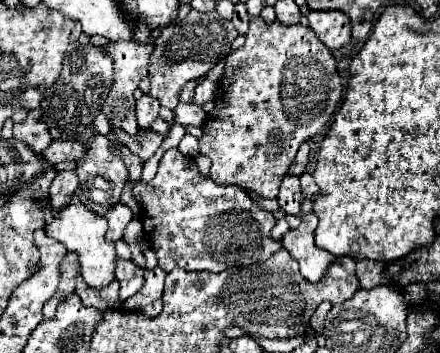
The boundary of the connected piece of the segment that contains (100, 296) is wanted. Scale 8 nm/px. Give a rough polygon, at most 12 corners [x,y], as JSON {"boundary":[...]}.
{"boundary":[[77,276],[75,292],[85,306],[113,310],[119,300],[119,282],[103,290],[87,288]]}

